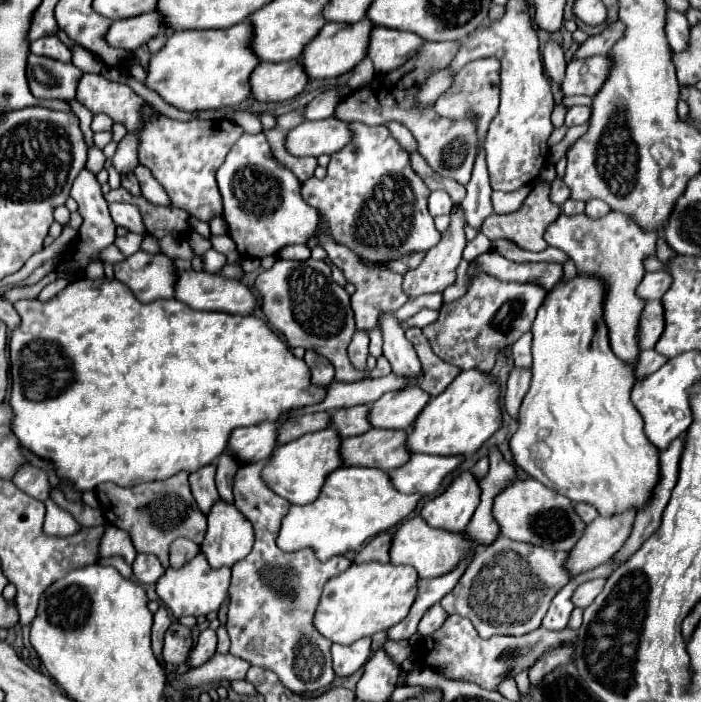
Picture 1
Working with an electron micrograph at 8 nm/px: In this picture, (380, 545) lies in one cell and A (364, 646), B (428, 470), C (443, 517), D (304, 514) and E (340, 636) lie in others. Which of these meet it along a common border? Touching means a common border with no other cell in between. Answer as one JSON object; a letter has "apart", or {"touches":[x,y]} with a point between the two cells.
{"A":"apart","B":"apart","C":"apart","D":{"touches":[370,539]},"E":{"touches":[371,560]}}

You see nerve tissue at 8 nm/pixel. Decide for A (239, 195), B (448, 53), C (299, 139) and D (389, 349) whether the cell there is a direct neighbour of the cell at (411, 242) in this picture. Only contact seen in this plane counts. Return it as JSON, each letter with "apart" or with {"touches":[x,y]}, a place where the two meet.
{"A":{"touches":[308,202]},"B":{"touches":[367,124]},"C":{"touches":[347,144]},"D":"apart"}

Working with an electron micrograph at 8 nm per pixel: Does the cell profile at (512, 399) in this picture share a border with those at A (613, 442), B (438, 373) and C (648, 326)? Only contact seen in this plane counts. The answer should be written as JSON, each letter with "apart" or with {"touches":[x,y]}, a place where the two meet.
{"A":{"touches":[526,393]},"B":"apart","C":"apart"}

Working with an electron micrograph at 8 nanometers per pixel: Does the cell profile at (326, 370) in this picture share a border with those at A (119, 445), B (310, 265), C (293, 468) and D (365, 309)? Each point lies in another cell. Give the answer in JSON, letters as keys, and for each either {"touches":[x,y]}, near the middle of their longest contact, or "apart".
{"A":{"touches":[311,374]},"B":{"touches":[326,358]},"C":"apart","D":"apart"}

